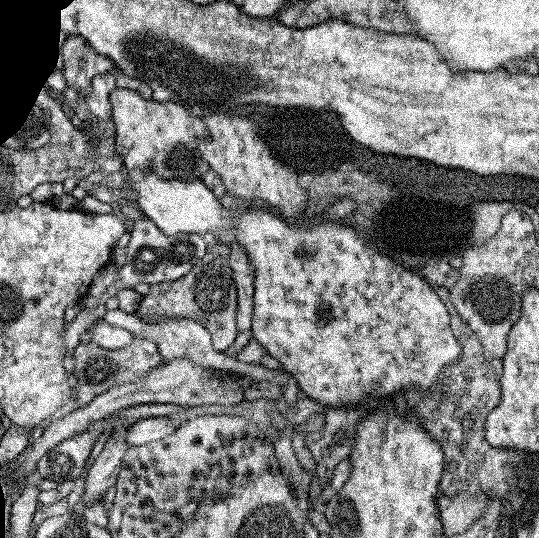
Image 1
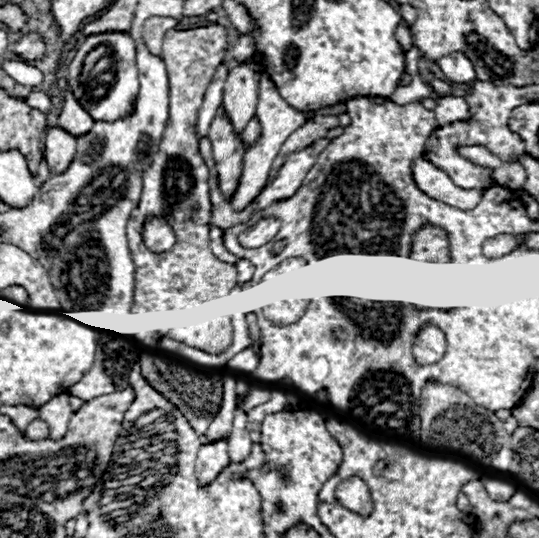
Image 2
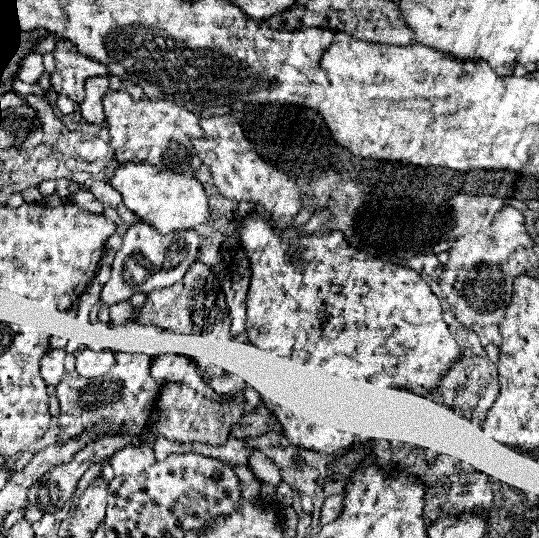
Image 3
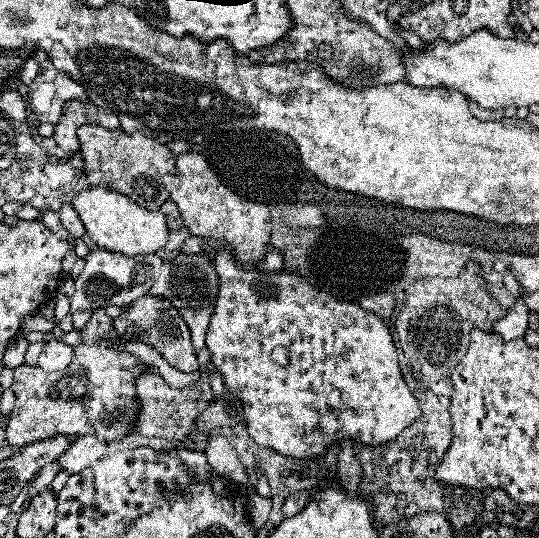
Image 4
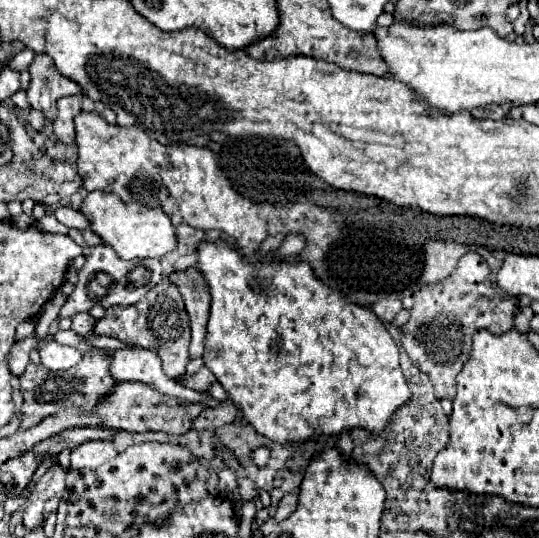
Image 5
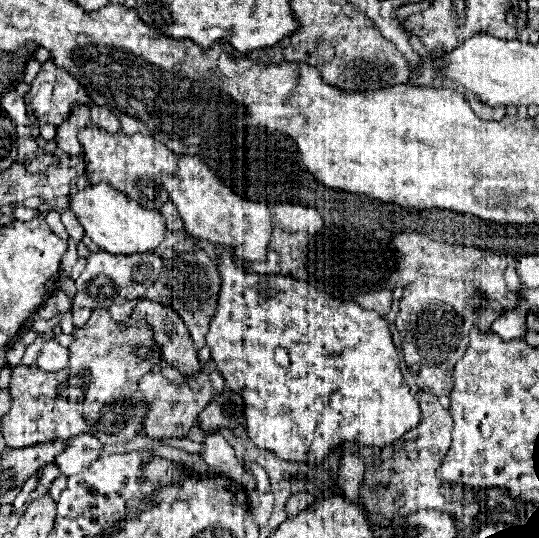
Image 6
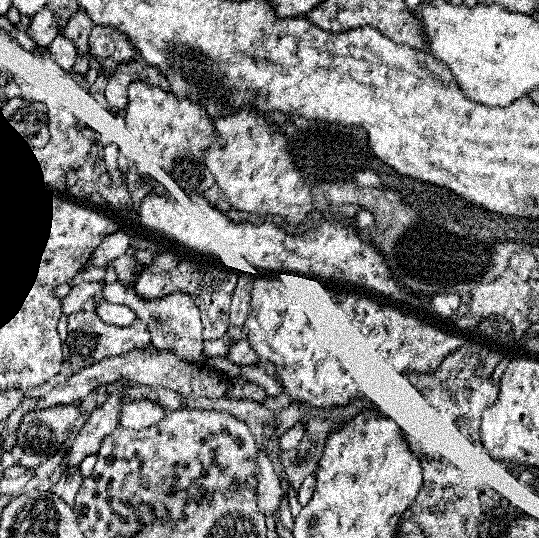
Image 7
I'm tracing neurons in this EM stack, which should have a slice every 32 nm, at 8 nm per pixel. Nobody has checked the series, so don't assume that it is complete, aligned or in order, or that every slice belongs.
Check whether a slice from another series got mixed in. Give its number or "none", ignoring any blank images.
2

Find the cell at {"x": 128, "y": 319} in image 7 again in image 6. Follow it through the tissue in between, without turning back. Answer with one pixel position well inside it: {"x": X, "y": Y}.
{"x": 52, "y": 357}

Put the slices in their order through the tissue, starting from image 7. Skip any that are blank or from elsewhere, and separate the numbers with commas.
7, 1, 5, 3, 4, 6

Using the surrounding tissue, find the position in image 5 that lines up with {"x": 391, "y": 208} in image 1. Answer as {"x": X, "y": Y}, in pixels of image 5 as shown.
{"x": 348, "y": 244}

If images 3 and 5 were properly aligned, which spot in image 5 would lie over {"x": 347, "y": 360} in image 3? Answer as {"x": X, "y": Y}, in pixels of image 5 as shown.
{"x": 300, "y": 402}

